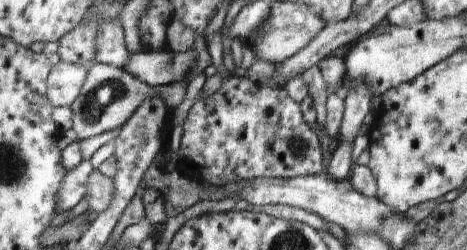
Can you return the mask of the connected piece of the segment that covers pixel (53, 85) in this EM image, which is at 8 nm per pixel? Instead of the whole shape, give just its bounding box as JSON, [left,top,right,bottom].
[47,61,87,107]

